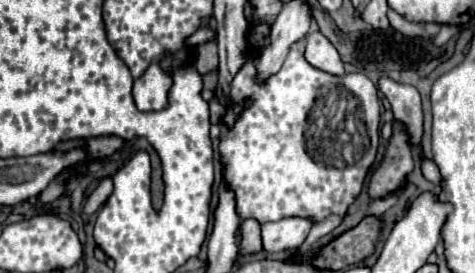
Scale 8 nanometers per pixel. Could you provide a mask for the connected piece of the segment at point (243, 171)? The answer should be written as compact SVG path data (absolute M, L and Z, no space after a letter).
M300 39L296 43L290 45L288 57L282 65L282 69L278 73L274 73L272 77L264 79L264 81L256 81L258 77L258 69L256 69L256 57L258 57L258 49L250 45L248 49L248 57L246 63L240 67L240 71L236 73L236 77L230 83L230 105L242 105L240 113L236 115L236 121L230 129L224 129L224 123L220 125L220 163L224 169L224 179L226 185L234 191L234 203L236 203L236 213L240 219L256 219L258 223L268 223L268 221L280 221L284 217L310 217L314 221L324 221L328 215L336 213L336 215L344 215L346 209L350 207L350 203L354 201L354 197L360 193L366 173L370 171L376 151L379 147L379 129L380 129L380 116L381 116L381 101L379 98L379 91L376 85L362 73L348 73L342 77L324 73L322 69L312 67L306 57L304 57L304 49L306 49L306 39Z

